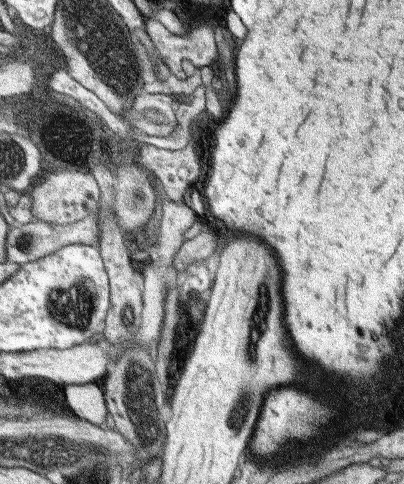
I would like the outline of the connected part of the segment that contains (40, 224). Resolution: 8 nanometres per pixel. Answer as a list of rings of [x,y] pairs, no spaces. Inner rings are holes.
[[[100,210],[92,212],[88,218],[74,224],[61,225],[37,220],[26,225],[19,224],[11,229],[7,242],[8,258],[21,265],[28,264],[50,256],[66,245],[74,243],[93,245],[97,241],[100,242]]]

